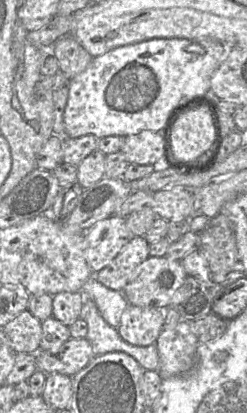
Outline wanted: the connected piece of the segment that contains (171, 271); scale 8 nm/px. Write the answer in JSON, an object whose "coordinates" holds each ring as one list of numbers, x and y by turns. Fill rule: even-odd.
{"coordinates":[[149,256,135,270,122,293,130,305,167,309,186,277,180,261]]}

